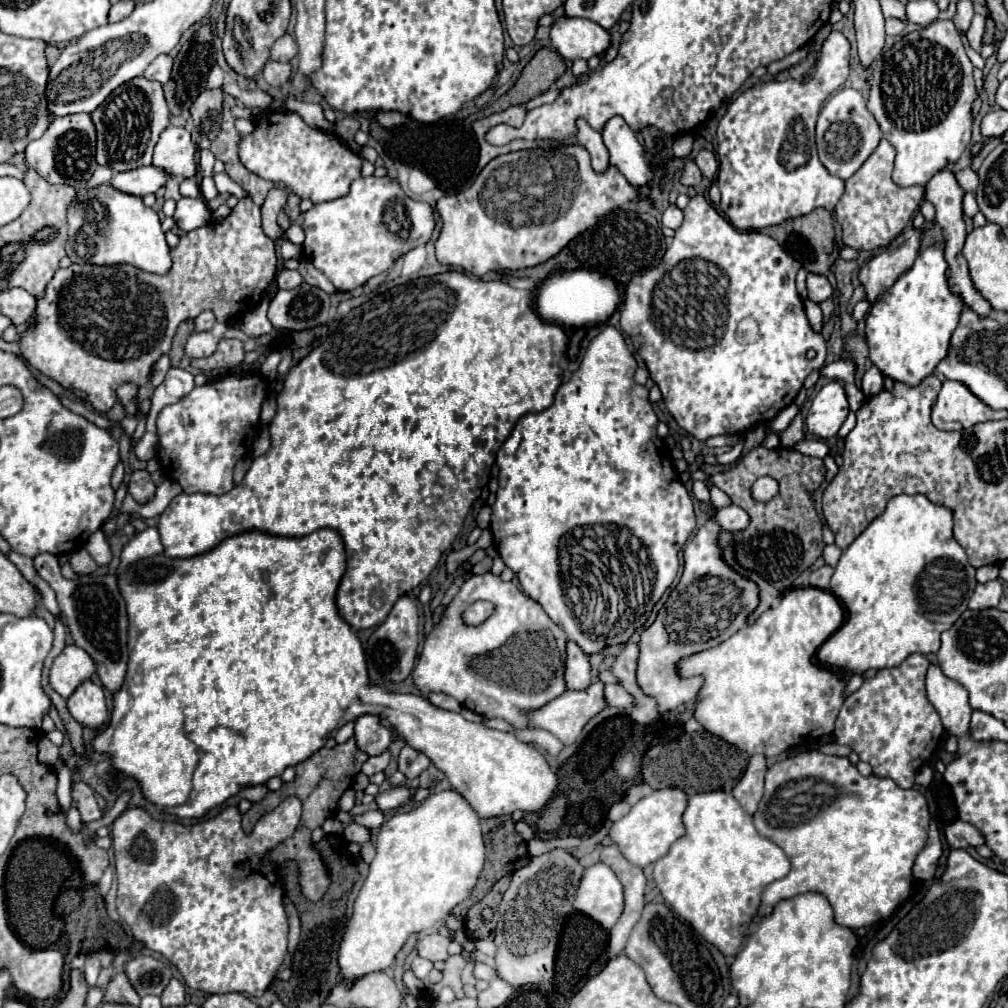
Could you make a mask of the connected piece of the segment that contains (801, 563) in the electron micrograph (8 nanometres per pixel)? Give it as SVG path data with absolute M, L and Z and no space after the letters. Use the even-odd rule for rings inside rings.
M757 446L749 454L745 454L735 468L711 476L711 482L717 488L721 488L723 492L727 492L729 498L733 500L733 504L741 506L751 516L751 526L735 534L735 556L737 556L737 562L743 568L747 568L747 570L757 570L775 588L789 590L793 586L793 580L801 572L805 572L821 556L823 546L825 546L823 544L823 526L821 526L821 520L819 520L819 516L815 512L815 502L813 502L813 492L825 482L825 462L821 458L805 456L799 450L795 450L795 448L783 448L783 446L779 446L775 450L769 450L769 448ZM765 474L771 476L771 478L775 478L779 482L781 490L779 490L779 494L771 502L761 504L761 502L755 502L751 498L751 484L759 476L765 476Z

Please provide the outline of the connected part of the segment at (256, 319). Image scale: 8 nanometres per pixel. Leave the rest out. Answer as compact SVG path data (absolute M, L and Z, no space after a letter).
M265 298L263 302L259 302L243 320L243 332L251 338L257 338L257 336L263 336L267 332L273 330L269 318L267 318L267 310L269 310L269 300Z

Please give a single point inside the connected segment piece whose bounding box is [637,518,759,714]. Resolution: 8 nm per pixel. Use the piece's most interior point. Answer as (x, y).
(711, 602)

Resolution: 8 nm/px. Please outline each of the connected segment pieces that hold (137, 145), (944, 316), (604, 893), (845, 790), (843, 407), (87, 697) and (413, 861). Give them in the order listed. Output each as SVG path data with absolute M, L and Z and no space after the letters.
M137 76L115 88L107 100L91 112L97 130L97 164L109 166L115 172L127 172L151 164L153 148L161 132L169 126L169 110L163 98L163 88L157 82Z
M941 244L923 248L909 272L905 272L883 296L877 304L873 304L871 312L867 314L867 328L865 328L865 338L869 346L869 356L871 362L881 370L883 376L889 376L895 382L903 382L907 386L919 386L933 370L937 364L947 356L949 348L949 338L959 322L959 314L963 310L963 302L959 296L955 296L945 280L945 270L947 262L943 258L943 248Z
M607 864L589 866L579 882L573 906L609 930L623 912L623 884Z
M807 750L807 752L801 752L793 758L785 758L781 762L775 762L767 774L765 774L765 794L763 794L763 800L759 804L759 810L755 812L753 816L753 824L757 828L757 832L765 838L769 838L771 842L775 842L785 854L787 858L791 860L791 872L781 878L781 880L775 880L773 884L767 886L763 898L761 898L761 910L759 910L759 916L763 914L769 914L773 910L773 906L779 902L779 900L785 900L785 898L793 898L801 892L809 892L809 890L815 890L815 892L821 892L829 898L829 902L833 904L833 910L835 910L835 920L837 924L841 926L847 926L851 930L857 930L861 926L871 926L879 920L887 920L895 908L899 904L903 904L909 896L911 896L911 890L913 890L913 864L915 864L915 858L917 854L923 850L925 842L927 842L927 830L929 830L929 806L927 806L927 800L925 796L917 790L917 788L901 788L899 784L895 784L893 778L879 778L875 774L871 776L863 776L859 774L859 770L849 762L849 758L843 758L843 756L829 756L829 754L823 754L819 750Z
M833 380L817 392L805 422L815 436L825 440L839 432L847 414L849 414L849 402L847 402L845 388L843 384Z
M83 682L67 700L69 714L85 728L99 730L109 720L103 688L95 682Z
M449 788L429 796L423 804L409 812L395 814L379 828L377 856L371 862L369 876L355 898L353 918L345 924L345 934L339 948L339 978L353 982L357 976L385 970L395 960L395 954L409 934L435 928L459 902L471 894L485 862L485 842L479 820L481 818L471 804L457 790Z

